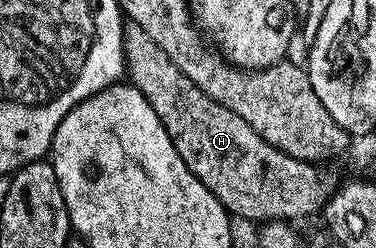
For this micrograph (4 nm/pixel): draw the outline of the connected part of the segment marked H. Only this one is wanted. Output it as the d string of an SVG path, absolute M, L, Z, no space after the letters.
M133 23L125 26L122 55L124 73L129 84L135 85L140 95L152 103L152 111L156 111L160 123L164 123L164 131L168 131L176 151L180 151L180 159L188 163L188 171L192 171L192 175L196 175L235 218L243 217L246 221L258 221L257 223L294 223L297 222L297 217L310 217L317 209L319 212L330 200L332 185L326 182L324 174L317 173L314 170L317 168L311 162L298 161L292 155L272 147L272 143L256 135L256 131L252 131L252 127L240 119L240 115L228 111L228 107L204 95L204 91L200 91L200 87L196 87L196 83L192 83L192 79L188 79L188 75L184 75L184 71L180 71L180 67L176 67L176 63L172 63L164 51L160 51L160 47L156 47L156 42L148 36L144 27Z

